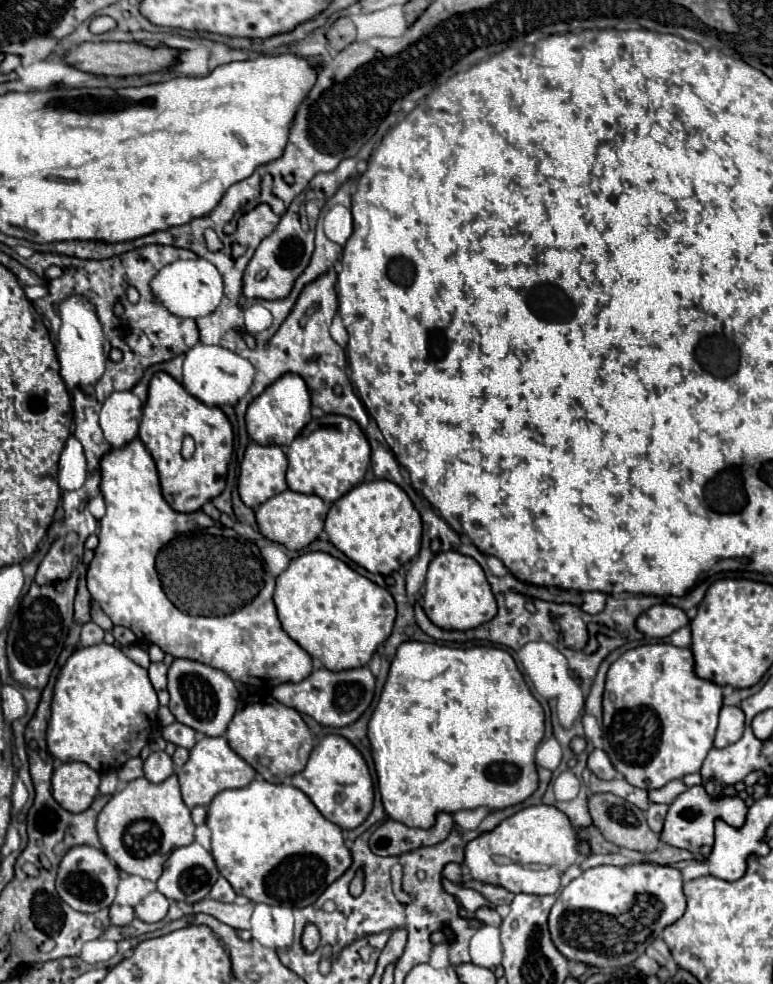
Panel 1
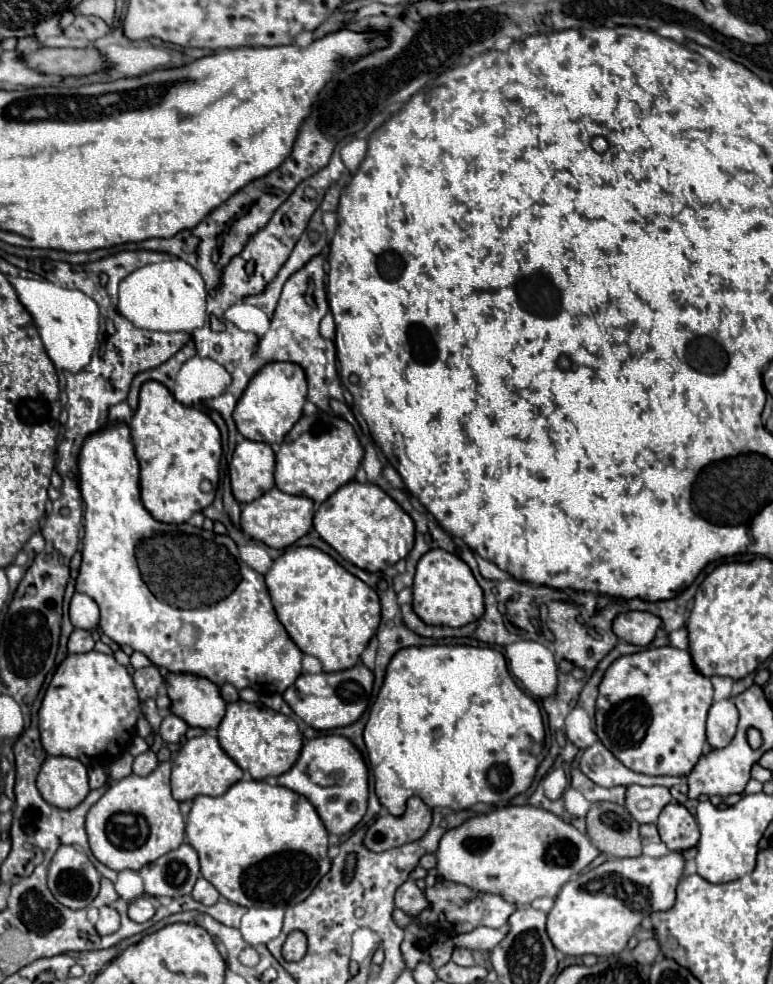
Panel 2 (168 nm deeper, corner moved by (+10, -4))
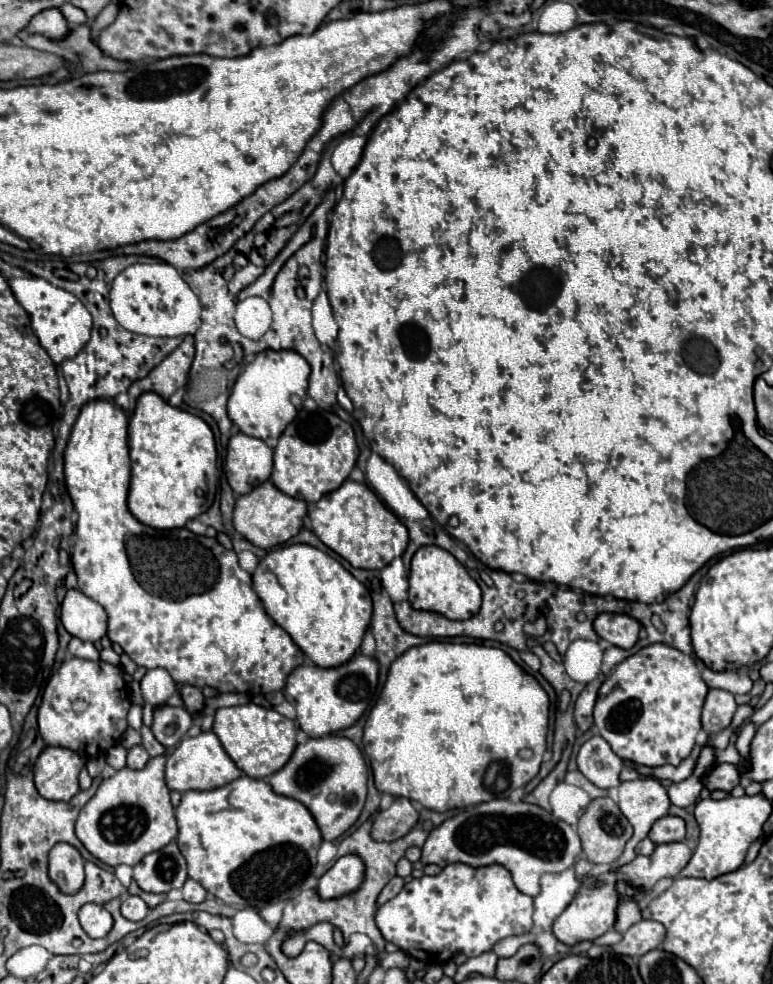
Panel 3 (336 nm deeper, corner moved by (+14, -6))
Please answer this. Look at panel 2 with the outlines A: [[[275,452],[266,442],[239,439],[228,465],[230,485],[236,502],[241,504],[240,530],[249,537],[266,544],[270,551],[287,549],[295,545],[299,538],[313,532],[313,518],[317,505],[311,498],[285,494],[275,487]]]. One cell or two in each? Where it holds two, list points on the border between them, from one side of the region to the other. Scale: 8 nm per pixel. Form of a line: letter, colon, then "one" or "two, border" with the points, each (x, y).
A: two, border (274, 487), (267, 489), (259, 497), (241, 505)

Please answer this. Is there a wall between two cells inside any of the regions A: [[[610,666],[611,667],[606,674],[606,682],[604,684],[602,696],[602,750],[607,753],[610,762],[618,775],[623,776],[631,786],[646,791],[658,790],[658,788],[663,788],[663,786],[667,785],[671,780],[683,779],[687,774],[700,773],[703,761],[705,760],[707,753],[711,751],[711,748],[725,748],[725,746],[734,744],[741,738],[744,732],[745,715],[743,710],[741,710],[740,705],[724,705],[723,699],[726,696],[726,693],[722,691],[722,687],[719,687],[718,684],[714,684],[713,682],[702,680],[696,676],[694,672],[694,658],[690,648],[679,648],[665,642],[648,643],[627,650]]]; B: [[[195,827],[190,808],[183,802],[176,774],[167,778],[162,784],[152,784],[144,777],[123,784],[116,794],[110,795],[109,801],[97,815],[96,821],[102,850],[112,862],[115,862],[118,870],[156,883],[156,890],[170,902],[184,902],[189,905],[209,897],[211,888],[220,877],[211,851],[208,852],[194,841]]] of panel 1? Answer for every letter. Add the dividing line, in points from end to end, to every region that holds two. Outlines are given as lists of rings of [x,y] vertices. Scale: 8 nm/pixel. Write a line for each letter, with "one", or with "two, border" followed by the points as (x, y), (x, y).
A: two, border (724, 705), (717, 717), (713, 738), (714, 747)
B: two, border (193, 840), (191, 843), (178, 847), (166, 859), (156, 882)

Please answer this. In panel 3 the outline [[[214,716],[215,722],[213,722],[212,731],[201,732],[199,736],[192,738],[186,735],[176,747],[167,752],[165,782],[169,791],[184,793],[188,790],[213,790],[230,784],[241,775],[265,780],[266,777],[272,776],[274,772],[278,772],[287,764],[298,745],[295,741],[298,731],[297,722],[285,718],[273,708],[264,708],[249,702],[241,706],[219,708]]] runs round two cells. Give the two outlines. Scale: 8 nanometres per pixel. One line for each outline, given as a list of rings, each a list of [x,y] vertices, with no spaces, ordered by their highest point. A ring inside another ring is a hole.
[[[245,703],[245,705],[235,705],[227,708],[219,708],[214,714],[215,722],[213,722],[213,733],[217,735],[221,746],[227,754],[229,754],[231,760],[243,771],[244,775],[250,776],[255,779],[266,779],[266,777],[272,776],[274,772],[281,770],[288,760],[292,756],[298,743],[295,741],[295,735],[297,735],[297,722],[285,718],[285,716],[279,714],[273,708],[264,708],[254,703]]]
[[[213,731],[201,732],[192,738],[186,735],[166,755],[165,782],[169,791],[184,793],[188,790],[213,790],[230,784],[241,775],[244,775],[243,771],[231,760]]]

